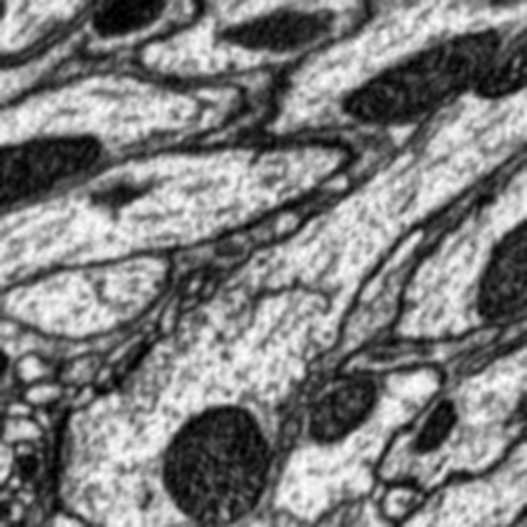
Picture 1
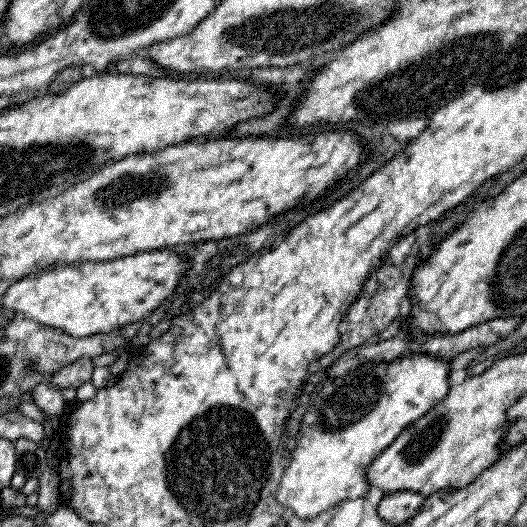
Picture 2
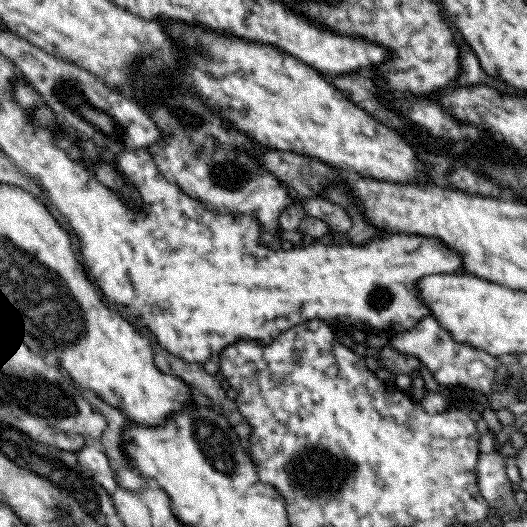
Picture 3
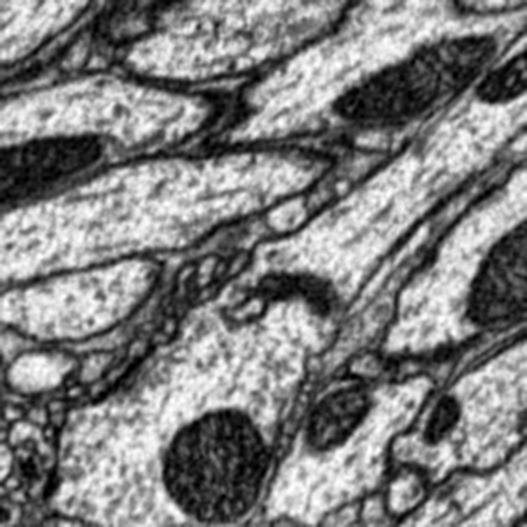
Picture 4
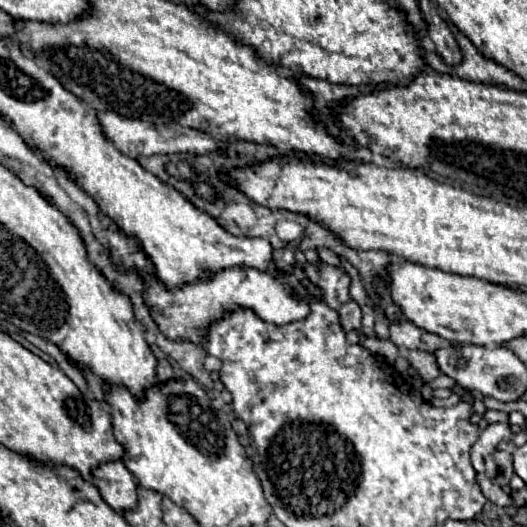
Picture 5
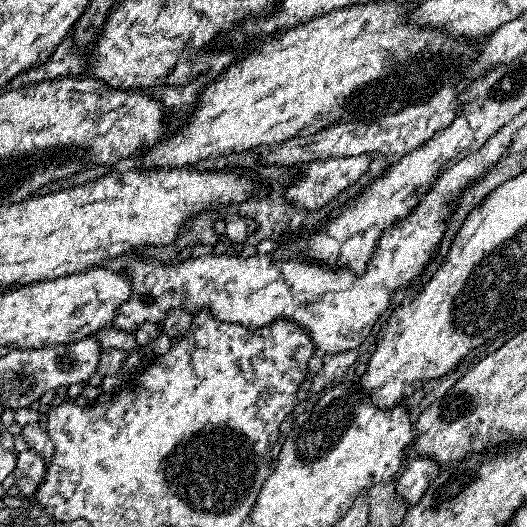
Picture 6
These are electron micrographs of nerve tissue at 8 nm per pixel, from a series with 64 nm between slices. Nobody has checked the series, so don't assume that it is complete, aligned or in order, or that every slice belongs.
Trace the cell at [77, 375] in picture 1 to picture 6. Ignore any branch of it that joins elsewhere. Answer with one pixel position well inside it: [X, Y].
[111, 360]

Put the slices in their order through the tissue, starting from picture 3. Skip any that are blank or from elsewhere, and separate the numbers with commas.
3, 6, 5, 4, 1, 2

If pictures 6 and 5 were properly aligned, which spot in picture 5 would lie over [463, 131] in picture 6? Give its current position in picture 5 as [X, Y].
[63, 131]

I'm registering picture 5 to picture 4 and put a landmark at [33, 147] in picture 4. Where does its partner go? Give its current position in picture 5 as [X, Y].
[493, 147]

